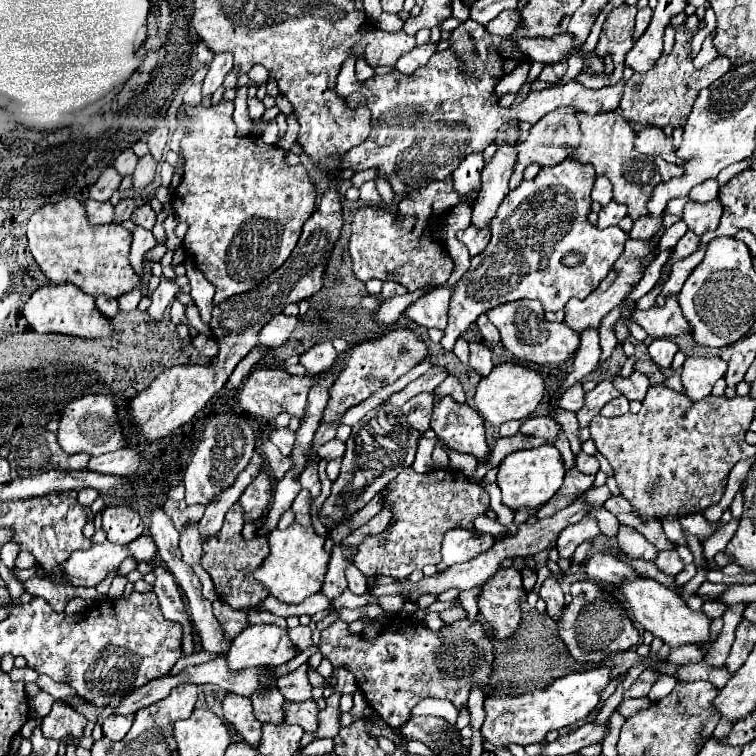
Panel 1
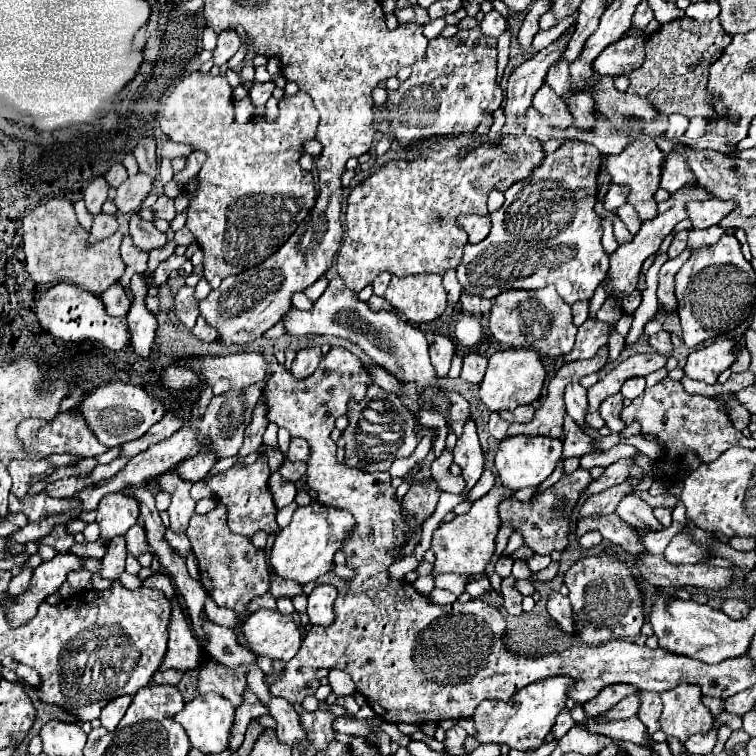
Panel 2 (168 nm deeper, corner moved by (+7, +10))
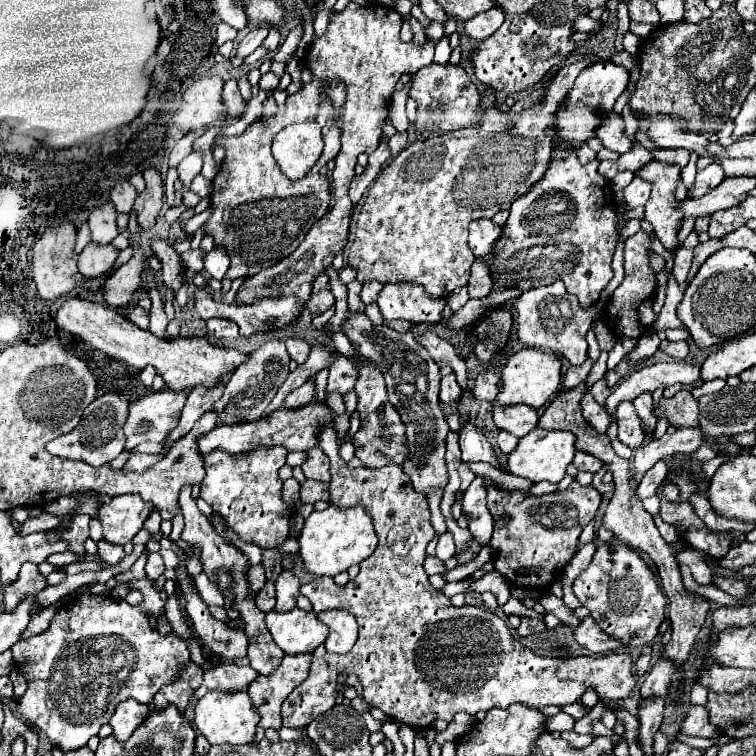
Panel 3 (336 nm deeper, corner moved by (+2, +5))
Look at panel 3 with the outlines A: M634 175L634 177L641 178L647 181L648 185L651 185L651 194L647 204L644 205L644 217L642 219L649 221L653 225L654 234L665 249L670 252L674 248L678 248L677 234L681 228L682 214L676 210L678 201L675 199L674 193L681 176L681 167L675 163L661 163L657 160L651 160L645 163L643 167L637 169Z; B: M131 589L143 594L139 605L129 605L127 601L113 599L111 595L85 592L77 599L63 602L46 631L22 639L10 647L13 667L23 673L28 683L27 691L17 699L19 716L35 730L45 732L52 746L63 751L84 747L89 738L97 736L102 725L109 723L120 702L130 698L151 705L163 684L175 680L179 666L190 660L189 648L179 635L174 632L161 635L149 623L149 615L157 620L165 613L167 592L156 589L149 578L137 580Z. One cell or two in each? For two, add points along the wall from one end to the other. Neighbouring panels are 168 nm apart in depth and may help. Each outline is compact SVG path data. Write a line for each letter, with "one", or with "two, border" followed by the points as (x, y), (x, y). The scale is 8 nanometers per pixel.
A: one
B: one

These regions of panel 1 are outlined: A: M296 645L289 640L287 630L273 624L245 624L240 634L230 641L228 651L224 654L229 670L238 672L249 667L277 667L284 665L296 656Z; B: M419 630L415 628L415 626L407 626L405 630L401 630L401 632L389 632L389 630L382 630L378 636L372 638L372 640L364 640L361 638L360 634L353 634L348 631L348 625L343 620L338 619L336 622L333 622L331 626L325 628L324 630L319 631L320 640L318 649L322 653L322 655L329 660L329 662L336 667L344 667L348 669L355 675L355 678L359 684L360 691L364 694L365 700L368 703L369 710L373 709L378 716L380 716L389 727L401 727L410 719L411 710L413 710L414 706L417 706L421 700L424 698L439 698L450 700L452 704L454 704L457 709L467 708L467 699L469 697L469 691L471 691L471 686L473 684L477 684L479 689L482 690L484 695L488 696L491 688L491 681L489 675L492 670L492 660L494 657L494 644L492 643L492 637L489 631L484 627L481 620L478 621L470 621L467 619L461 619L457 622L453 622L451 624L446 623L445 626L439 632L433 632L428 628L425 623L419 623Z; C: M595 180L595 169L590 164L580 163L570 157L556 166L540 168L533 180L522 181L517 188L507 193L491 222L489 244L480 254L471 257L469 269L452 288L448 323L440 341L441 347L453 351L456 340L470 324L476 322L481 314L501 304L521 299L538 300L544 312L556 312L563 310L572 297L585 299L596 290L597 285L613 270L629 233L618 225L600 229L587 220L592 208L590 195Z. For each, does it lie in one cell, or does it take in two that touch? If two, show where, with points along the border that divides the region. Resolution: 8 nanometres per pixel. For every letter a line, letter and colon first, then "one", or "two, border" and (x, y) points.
A: one
B: one
C: one

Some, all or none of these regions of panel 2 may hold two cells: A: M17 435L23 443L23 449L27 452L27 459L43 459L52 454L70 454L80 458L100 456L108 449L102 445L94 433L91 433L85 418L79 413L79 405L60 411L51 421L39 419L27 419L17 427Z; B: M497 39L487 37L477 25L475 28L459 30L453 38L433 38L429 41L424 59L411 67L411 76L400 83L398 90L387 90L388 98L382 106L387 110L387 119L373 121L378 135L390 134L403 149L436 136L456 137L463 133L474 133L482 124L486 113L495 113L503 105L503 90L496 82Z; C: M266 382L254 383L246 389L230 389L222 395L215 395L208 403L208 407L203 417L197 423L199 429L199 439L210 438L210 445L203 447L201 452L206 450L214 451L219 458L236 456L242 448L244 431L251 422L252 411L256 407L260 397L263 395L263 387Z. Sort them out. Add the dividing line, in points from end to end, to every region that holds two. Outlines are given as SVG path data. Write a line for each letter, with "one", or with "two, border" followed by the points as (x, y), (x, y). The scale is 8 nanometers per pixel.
A: one
B: one
C: one

